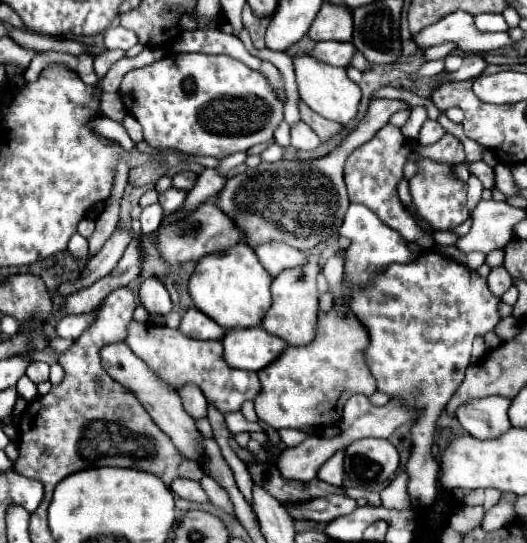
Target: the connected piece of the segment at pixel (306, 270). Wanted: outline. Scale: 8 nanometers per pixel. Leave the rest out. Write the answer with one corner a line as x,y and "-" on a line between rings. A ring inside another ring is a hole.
308,255
306,265
284,269
278,277
272,279
272,305
262,317
262,329
268,333
282,337
288,345
308,345
314,339
314,325
318,313
318,289
316,275
320,273
320,255

